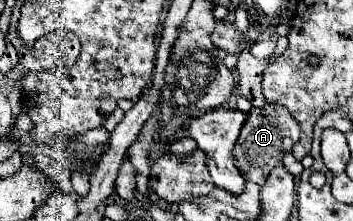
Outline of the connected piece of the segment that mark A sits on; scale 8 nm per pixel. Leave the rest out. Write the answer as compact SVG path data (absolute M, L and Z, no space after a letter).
M266 104L260 110L252 108L240 130L240 136L238 136L236 148L234 148L234 156L238 160L238 168L240 168L242 176L246 180L252 180L262 186L266 176L276 166L282 164L284 154L292 150L292 146L298 142L298 138L300 138L300 126L292 118L292 114L288 114L288 110L284 110L284 106Z

